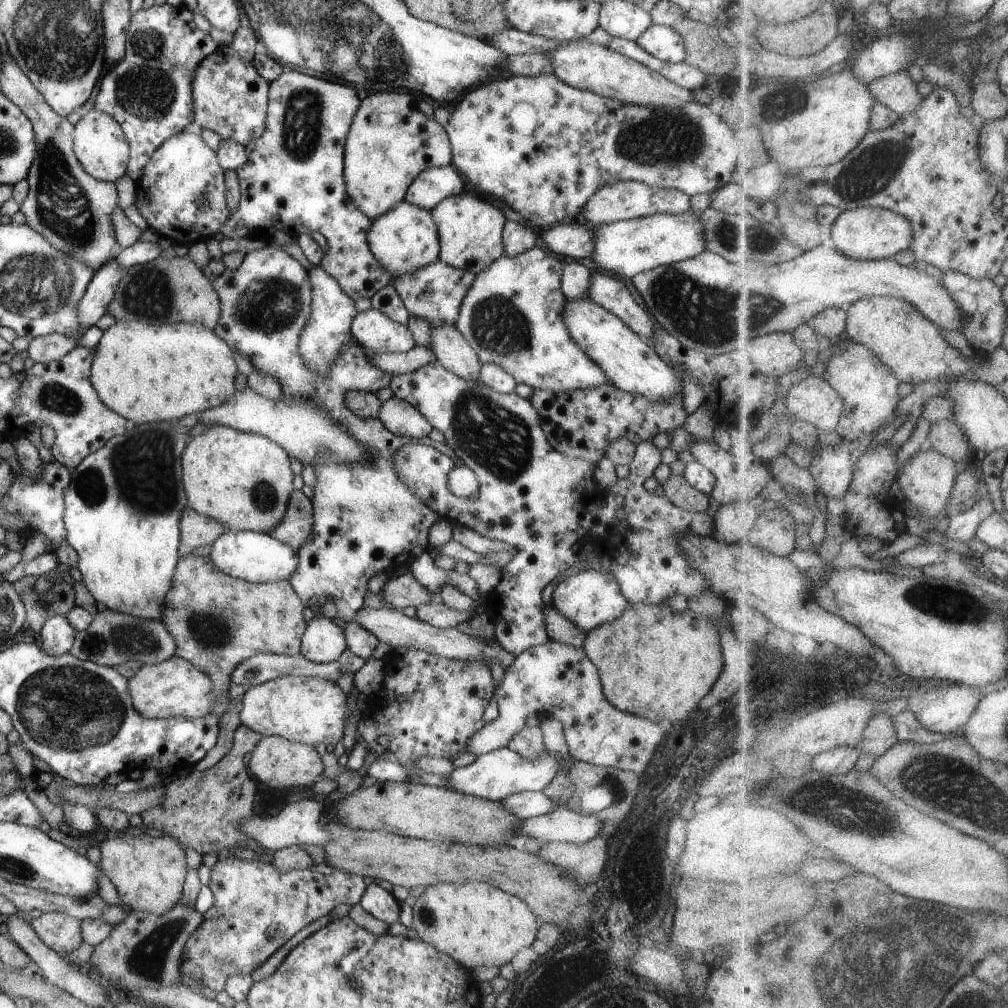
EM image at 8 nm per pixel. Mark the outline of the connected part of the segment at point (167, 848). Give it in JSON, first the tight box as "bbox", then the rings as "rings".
{"bbox":[98,832,187,916],"rings":[[[153,832],[127,838],[110,836],[98,847],[102,853],[99,868],[116,887],[120,900],[132,911],[164,916],[182,901],[187,864],[185,850],[176,838]]]}

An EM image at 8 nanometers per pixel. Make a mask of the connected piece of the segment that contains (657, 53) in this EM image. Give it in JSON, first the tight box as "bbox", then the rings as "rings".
{"bbox":[635,25,686,63],"rings":[[[651,25],[635,42],[645,52],[663,62],[684,63],[686,59],[682,36],[672,27]]]}

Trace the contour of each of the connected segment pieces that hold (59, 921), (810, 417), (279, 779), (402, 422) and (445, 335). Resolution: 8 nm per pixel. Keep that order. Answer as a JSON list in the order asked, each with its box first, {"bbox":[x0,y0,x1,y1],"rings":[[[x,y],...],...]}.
[{"bbox":[28,912,83,958],"rings":[[[48,912],[38,918],[31,918],[28,924],[48,948],[61,958],[74,952],[83,943],[80,921],[66,914]]]},{"bbox":[785,376,846,432],"rings":[[[809,376],[795,384],[785,398],[795,419],[807,421],[826,432],[838,432],[846,402],[824,376]]]},{"bbox":[247,736,323,789],"rings":[[[264,736],[250,755],[247,770],[252,779],[272,789],[310,788],[323,777],[321,749],[280,736]]]},{"bbox":[377,397,433,440],"rings":[[[397,397],[381,404],[377,419],[392,434],[412,440],[429,437],[433,432],[428,420],[414,406]]]},{"bbox":[431,324,481,380],"rings":[[[452,324],[431,326],[432,353],[448,372],[464,380],[480,380],[481,362],[464,336]]]}]

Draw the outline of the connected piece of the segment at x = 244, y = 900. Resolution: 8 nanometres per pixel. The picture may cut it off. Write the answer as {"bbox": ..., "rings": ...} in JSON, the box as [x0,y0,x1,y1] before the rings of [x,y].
{"bbox":[179,855,368,994],"rings":[[[232,855],[218,860],[211,868],[208,884],[214,893],[214,904],[204,912],[201,926],[188,938],[179,970],[218,994],[225,990],[226,978],[251,976],[308,924],[329,915],[340,904],[359,903],[368,882],[344,870],[325,876],[310,869],[280,872],[271,863],[239,860]]]}

